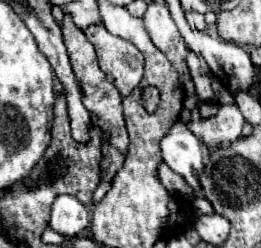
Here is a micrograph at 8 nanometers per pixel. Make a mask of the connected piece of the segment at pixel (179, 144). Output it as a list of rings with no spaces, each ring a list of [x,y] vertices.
[[[176,122],[176,126],[170,128],[170,132],[162,138],[162,158],[164,162],[178,174],[184,176],[184,182],[192,188],[192,194],[184,196],[188,204],[194,202],[200,192],[200,172],[204,168],[202,164],[202,146],[198,138],[186,128],[184,122]]]

